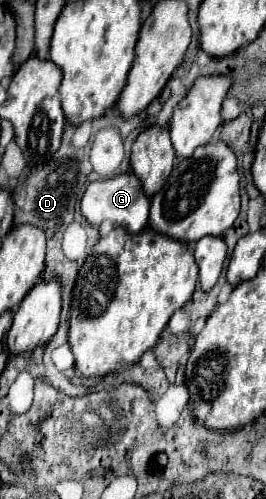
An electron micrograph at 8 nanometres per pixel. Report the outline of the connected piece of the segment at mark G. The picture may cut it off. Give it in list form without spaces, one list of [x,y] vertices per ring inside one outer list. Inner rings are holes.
[[[132,172],[114,176],[110,180],[90,182],[84,196],[82,196],[82,202],[80,202],[82,216],[94,228],[100,228],[106,220],[110,220],[114,226],[122,226],[130,232],[142,232],[146,228],[146,224],[148,224],[148,206],[150,206],[150,200],[144,194],[138,176],[134,176]]]

